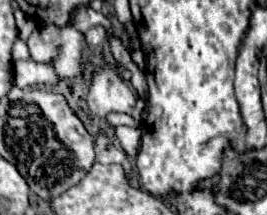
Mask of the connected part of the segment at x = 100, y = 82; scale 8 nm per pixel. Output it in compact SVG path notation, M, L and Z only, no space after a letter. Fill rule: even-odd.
M103 66L99 72L93 74L87 106L89 112L95 116L105 116L109 112L125 112L131 114L137 102L137 90L119 76L115 68Z

